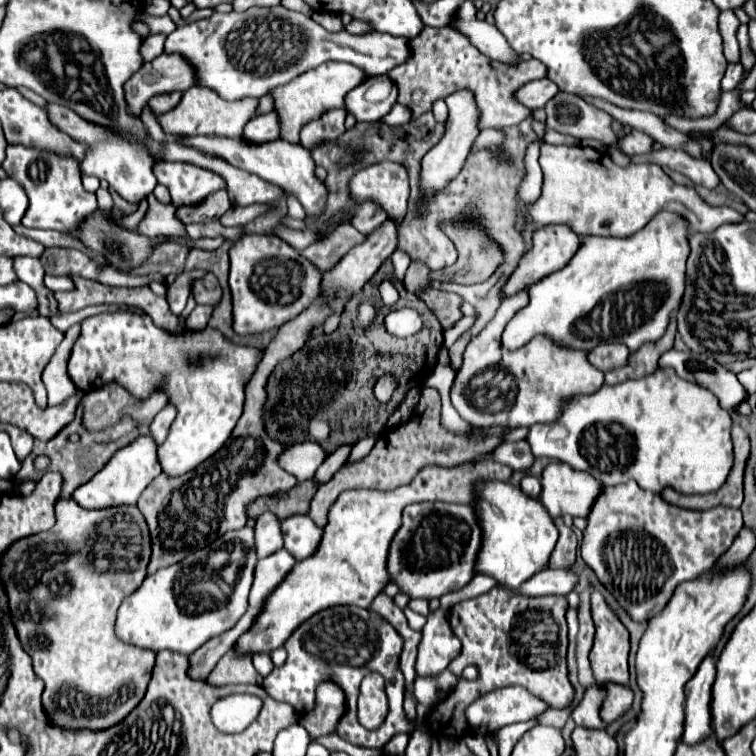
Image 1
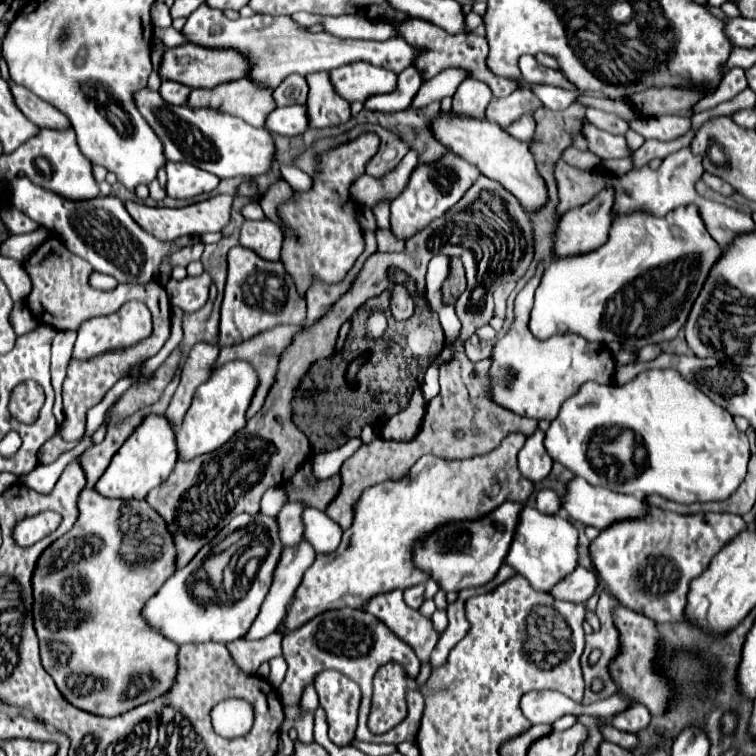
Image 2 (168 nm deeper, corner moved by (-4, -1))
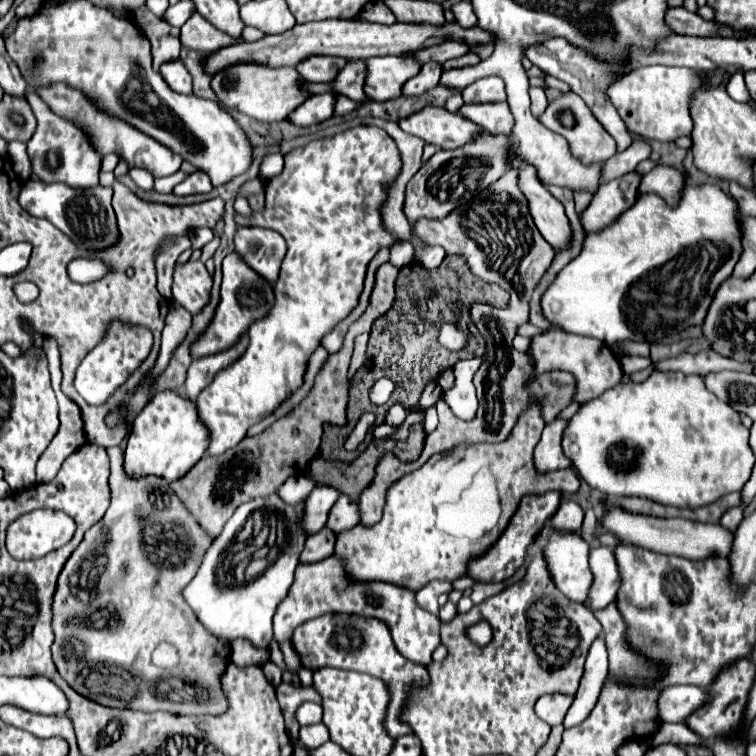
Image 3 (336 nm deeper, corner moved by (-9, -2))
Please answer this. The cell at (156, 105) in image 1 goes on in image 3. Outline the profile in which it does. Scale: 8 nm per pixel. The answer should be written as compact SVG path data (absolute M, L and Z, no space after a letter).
M171 60L171 62L161 64L159 72L175 92L191 94L191 76L189 76L187 68L181 64L181 60Z

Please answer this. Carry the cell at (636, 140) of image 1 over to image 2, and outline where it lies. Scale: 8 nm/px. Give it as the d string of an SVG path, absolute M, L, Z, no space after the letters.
M586 123L582 127L582 133L588 139L588 147L592 153L596 153L600 159L612 159L612 157L630 157L632 151L626 143L624 135L612 135L608 131L602 131L594 127L592 123Z

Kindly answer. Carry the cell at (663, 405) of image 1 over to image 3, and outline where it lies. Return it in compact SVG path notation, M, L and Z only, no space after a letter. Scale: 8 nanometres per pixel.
M653 372L645 382L617 384L599 398L585 402L565 428L563 452L579 476L609 498L657 498L659 504L679 508L699 508L729 492L739 492L755 464L749 448L749 430L741 424L739 412L717 400L701 376L687 376L683 372Z

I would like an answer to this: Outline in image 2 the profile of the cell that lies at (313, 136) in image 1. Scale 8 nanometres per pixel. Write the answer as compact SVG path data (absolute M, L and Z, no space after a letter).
M312 73L306 77L310 93L308 93L308 127L324 129L344 125L350 119L350 103L344 101L334 87L330 85L328 73Z

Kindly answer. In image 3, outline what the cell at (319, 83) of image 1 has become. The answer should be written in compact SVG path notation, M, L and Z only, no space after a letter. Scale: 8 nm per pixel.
M381 56L367 60L365 94L371 100L383 102L401 96L403 84L417 76L421 62L413 56Z

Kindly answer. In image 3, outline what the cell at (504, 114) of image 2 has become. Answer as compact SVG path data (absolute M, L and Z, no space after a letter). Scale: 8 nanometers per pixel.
M507 102L463 104L459 108L459 114L475 124L481 124L481 128L485 128L491 134L511 134L513 128L513 116Z

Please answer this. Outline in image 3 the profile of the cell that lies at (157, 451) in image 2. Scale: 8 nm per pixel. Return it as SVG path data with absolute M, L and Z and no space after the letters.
M159 392L133 424L125 450L125 472L133 478L155 474L167 482L173 482L185 476L185 472L189 472L189 468L193 468L203 458L207 444L209 428L205 428L197 416L195 402L179 396L177 392Z

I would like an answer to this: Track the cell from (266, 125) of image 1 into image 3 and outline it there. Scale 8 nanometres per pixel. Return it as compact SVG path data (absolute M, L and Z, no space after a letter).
M333 92L313 94L297 110L293 110L289 114L289 120L297 126L303 126L303 128L311 126L311 124L319 124L319 122L333 116L335 100L337 100L337 96Z

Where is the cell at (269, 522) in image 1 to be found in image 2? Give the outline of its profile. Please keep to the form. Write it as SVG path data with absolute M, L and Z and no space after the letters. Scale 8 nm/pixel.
M286 503L276 515L280 527L280 541L284 543L284 547L294 547L296 543L302 541L302 521L300 521L302 511L304 511L302 503Z

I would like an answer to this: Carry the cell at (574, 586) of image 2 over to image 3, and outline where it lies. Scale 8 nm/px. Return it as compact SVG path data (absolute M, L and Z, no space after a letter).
M595 544L591 548L591 572L595 576L595 582L589 592L587 606L591 610L607 608L617 598L617 588L621 588L621 576L619 568L613 556L613 548Z

